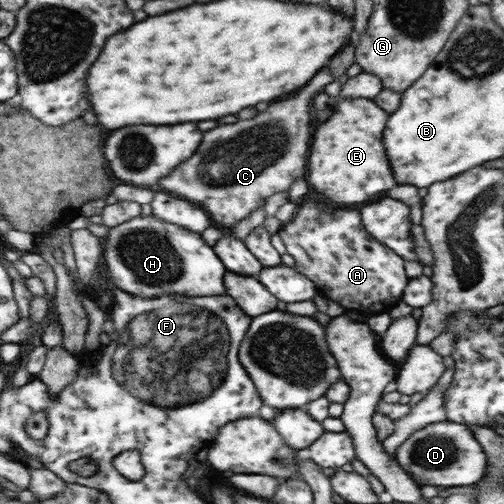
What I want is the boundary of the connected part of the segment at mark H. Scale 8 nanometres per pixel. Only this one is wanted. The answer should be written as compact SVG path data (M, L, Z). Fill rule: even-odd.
M153 215L136 217L124 224L110 228L104 238L104 258L112 278L115 278L117 286L125 292L131 292L135 296L147 296L147 298L159 298L165 294L185 294L185 296L223 296L227 294L226 288L226 264L221 262L218 253L215 254L214 246L209 246L201 233L191 232L190 229L181 228L175 224L167 224L166 221Z

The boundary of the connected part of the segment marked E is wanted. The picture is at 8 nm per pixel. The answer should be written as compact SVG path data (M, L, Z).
M372 99L340 100L333 118L315 132L315 144L311 146L309 184L315 192L335 204L361 204L377 200L381 198L381 192L393 188L393 178L381 146L387 114Z

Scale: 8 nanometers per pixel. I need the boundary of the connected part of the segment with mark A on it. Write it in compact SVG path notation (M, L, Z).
M311 198L297 206L293 219L281 225L278 234L287 252L295 257L295 268L315 282L320 294L347 310L378 315L388 313L403 300L403 292L411 281L411 276L407 276L407 260L365 232L355 210L333 208Z

